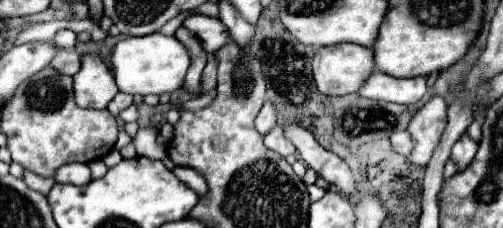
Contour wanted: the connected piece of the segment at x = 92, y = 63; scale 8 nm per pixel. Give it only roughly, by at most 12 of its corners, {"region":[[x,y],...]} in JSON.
{"region":[[81,55],[73,75],[77,105],[105,109],[119,93],[109,67]]}

